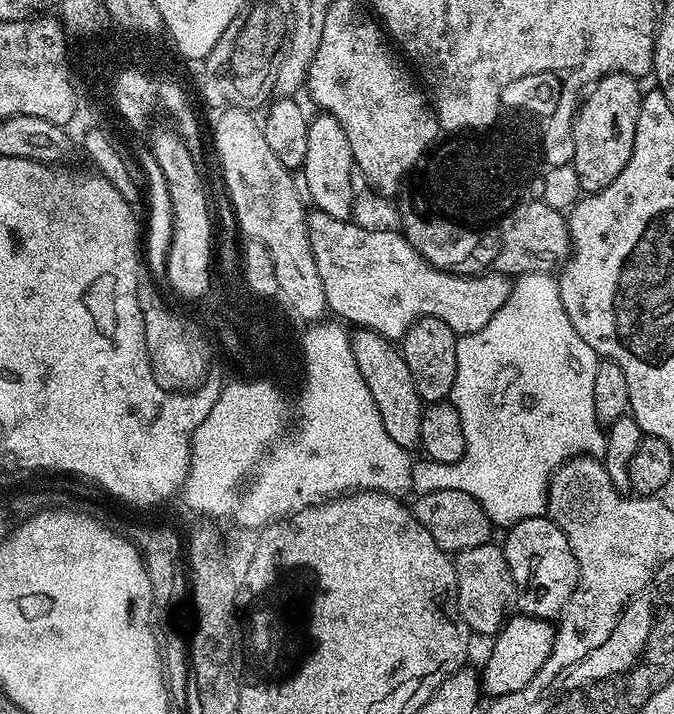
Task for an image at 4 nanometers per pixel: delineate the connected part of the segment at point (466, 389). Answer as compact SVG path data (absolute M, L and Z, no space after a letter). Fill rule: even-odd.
M531 272L525 276L515 277L510 298L506 298L506 304L486 326L482 326L480 332L471 332L469 336L460 336L456 341L456 353L458 354L458 374L452 387L450 403L458 410L458 418L462 418L462 434L466 438L466 446L462 458L453 464L439 464L427 458L420 458L412 466L413 493L433 492L434 490L462 490L462 494L470 494L480 504L482 511L492 519L493 525L502 526L507 530L513 524L522 522L526 518L545 515L548 507L548 484L556 469L565 460L574 457L589 455L593 458L602 458L606 454L607 438L605 429L598 422L594 414L594 370L598 363L598 357L582 338L578 338L578 330L570 326L570 318L566 318L566 306L562 306L562 294L560 285L555 275L546 272Z

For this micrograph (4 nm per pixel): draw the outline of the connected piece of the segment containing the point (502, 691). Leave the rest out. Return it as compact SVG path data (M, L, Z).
M513 615L491 641L492 653L484 664L484 672L482 671L483 691L495 698L524 690L534 674L542 670L546 658L550 658L550 650L555 641L556 628L553 621L537 616Z

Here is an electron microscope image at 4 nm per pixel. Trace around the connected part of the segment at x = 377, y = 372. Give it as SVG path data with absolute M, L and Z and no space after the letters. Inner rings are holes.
M356 328L350 339L354 362L358 362L358 370L362 370L370 398L374 398L378 414L382 414L382 426L386 426L386 434L390 434L398 446L409 450L419 449L426 405L418 394L418 386L414 386L414 374L410 374L410 366L406 366L403 351L393 341L365 328Z

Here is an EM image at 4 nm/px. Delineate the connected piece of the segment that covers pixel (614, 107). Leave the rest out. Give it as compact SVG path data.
M611 72L591 85L592 93L585 100L583 97L579 105L572 121L572 141L576 149L571 165L585 193L600 192L610 186L610 182L626 170L626 162L630 162L642 95L642 88L636 84L639 83L624 72Z

